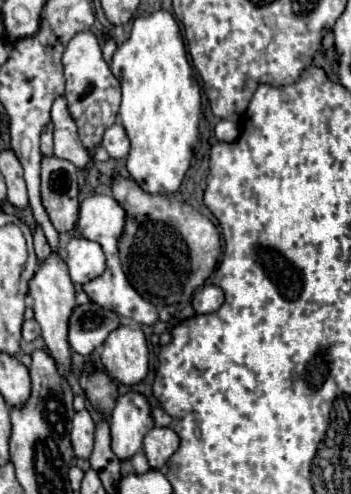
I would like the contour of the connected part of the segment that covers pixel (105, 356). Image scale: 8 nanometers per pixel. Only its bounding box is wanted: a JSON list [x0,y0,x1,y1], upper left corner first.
[102,326,148,384]

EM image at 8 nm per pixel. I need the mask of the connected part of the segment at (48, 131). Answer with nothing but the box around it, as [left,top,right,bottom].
[40,122,54,154]

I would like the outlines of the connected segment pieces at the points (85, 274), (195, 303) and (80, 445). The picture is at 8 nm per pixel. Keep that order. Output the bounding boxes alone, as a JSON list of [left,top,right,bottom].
[[66,238,106,284],[192,284,224,314],[70,410,94,460]]

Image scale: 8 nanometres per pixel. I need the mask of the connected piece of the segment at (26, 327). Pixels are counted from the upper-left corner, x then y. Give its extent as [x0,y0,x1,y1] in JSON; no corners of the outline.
[22,320,40,342]

